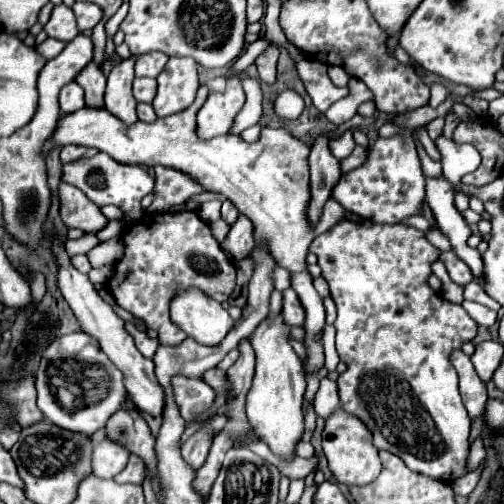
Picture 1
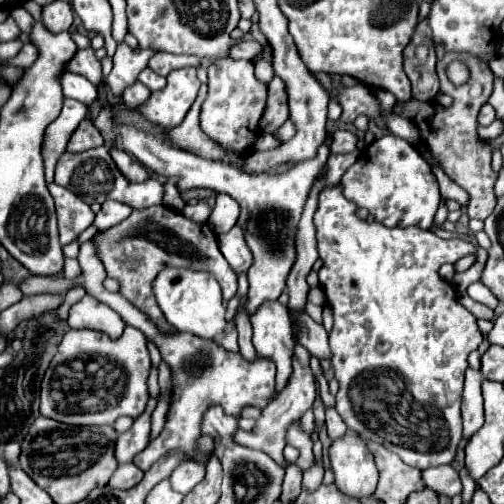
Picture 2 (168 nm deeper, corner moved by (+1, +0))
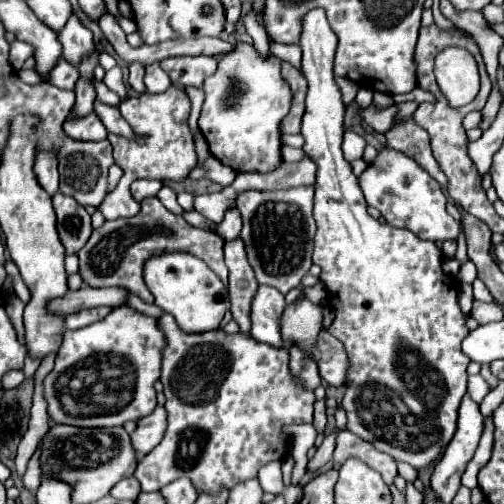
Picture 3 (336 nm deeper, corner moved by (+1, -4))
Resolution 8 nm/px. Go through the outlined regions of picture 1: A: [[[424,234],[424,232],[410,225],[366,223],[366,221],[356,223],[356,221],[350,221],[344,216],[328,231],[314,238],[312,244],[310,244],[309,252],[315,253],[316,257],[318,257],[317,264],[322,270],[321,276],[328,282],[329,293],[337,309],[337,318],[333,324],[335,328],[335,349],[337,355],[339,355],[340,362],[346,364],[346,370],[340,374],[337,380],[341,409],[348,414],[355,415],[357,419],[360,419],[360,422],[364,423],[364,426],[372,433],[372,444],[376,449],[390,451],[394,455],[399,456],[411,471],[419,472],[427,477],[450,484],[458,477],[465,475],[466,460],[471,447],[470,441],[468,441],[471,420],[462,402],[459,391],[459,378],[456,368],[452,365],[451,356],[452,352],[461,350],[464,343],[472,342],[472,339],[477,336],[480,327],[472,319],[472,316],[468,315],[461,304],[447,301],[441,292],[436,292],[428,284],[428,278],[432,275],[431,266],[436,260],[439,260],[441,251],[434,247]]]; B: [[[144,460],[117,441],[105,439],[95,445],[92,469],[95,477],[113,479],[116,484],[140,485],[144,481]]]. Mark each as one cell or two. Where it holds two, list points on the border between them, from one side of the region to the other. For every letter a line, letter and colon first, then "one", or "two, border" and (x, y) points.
A: one
B: two, border (131, 454), (125, 467), (113, 478)

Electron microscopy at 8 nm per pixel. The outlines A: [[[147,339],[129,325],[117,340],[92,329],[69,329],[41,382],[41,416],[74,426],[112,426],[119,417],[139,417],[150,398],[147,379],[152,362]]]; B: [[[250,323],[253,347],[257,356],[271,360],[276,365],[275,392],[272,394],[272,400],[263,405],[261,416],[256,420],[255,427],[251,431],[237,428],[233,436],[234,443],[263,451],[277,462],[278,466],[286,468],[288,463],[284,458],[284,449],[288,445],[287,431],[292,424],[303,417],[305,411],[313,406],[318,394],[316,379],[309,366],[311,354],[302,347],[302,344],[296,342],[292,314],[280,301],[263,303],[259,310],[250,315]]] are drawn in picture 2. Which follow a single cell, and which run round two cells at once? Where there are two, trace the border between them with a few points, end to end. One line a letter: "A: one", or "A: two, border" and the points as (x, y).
A: one
B: two, border (297, 343), (293, 350), (290, 377), (286, 385), (272, 400)

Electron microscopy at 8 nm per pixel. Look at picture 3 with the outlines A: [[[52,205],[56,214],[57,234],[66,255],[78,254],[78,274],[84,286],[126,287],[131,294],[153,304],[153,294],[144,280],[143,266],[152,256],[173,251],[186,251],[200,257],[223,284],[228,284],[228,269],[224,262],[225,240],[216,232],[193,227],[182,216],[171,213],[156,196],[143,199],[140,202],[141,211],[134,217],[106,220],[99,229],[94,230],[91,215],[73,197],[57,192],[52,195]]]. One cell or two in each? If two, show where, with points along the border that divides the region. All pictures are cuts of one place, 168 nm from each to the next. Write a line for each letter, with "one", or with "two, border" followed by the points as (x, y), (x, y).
A: two, border (94, 230), (85, 242), (78, 253)

